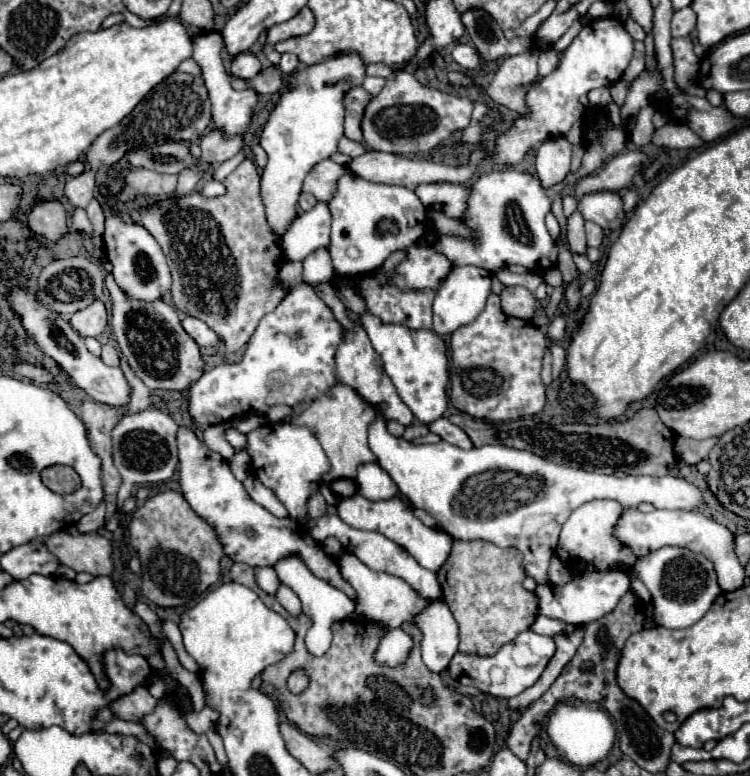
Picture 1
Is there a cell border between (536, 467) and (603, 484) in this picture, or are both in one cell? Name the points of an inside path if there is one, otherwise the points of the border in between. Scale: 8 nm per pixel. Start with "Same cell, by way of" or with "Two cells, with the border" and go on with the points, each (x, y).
Same cell, by way of (569, 478)

